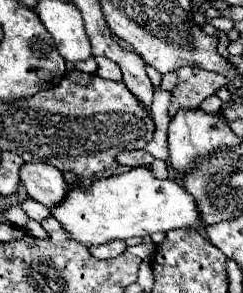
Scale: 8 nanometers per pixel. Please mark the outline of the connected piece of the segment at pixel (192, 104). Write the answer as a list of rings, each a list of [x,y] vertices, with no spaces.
[[[199,67],[177,69],[177,77],[179,77],[179,83],[171,91],[171,105],[167,109],[171,119],[173,119],[173,115],[177,113],[179,107],[195,109],[195,107],[201,105],[201,101],[205,97],[213,95],[219,87],[227,85],[227,79],[223,75],[203,71]]]

